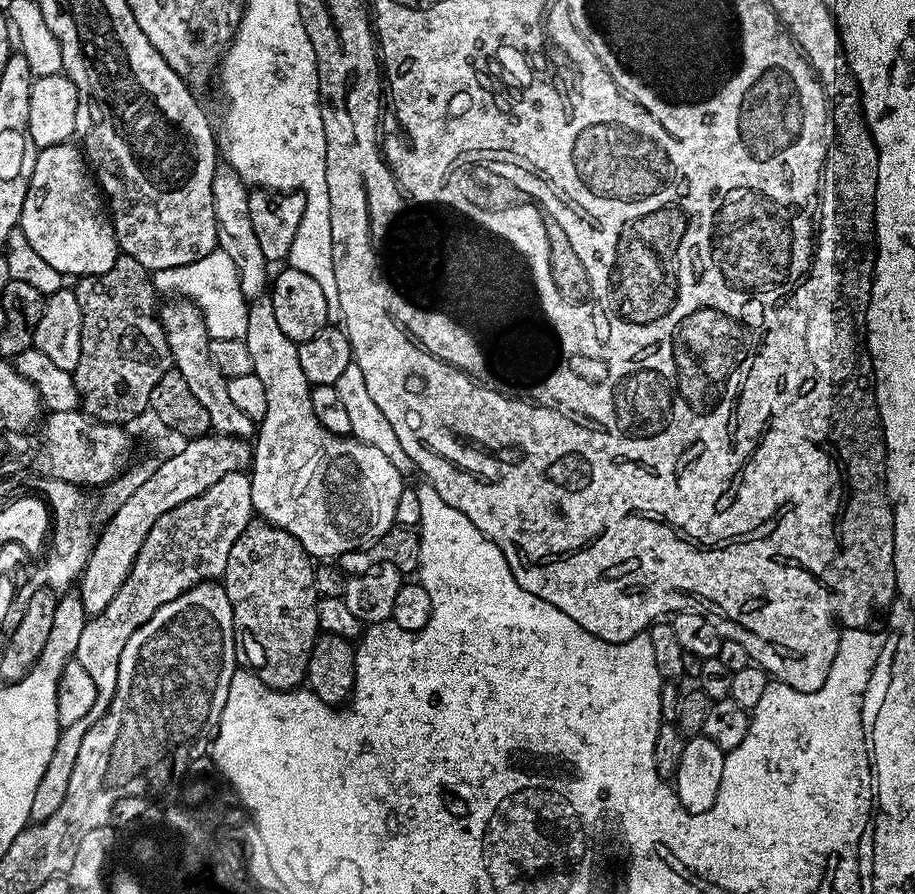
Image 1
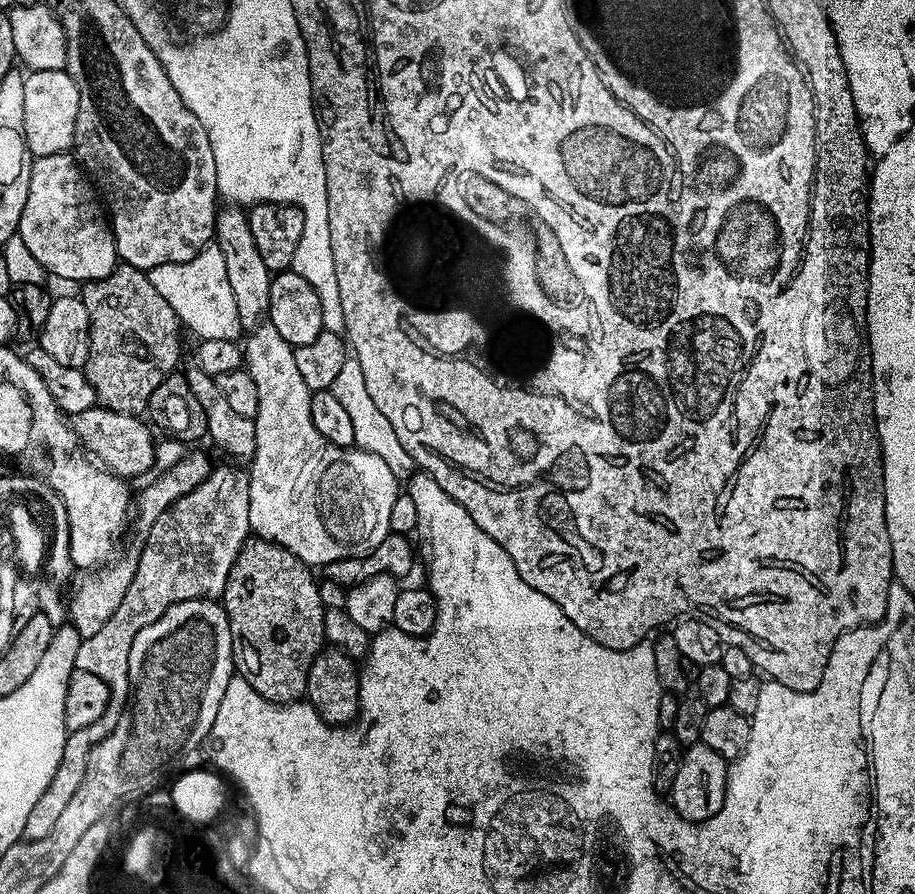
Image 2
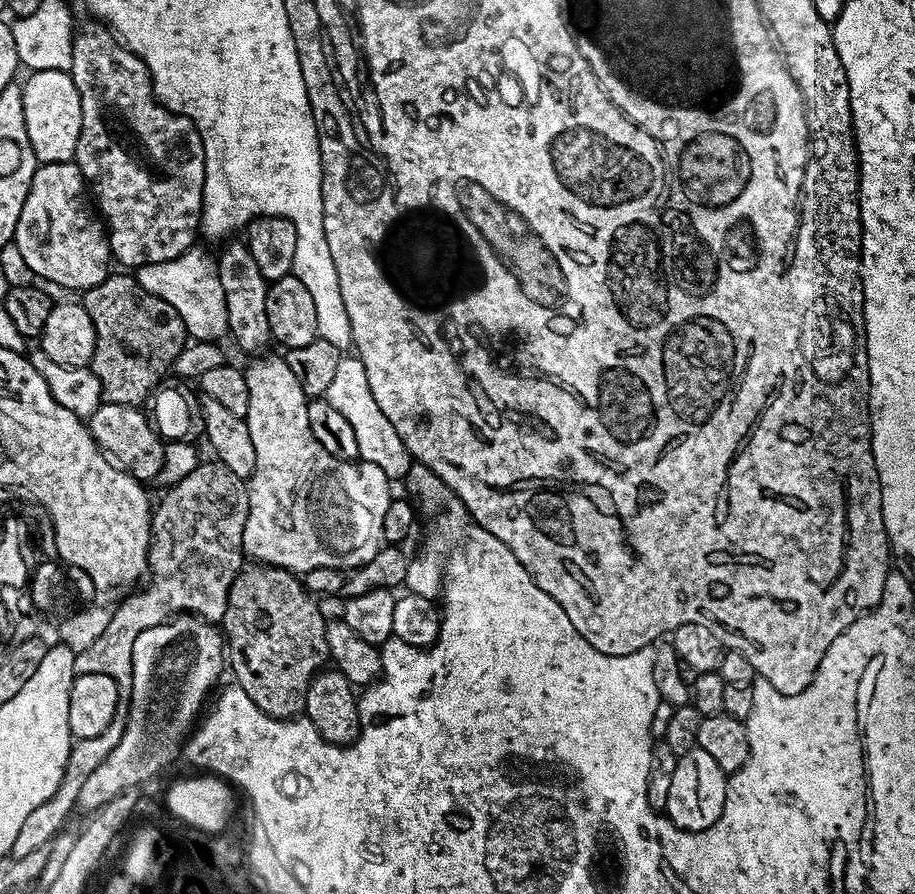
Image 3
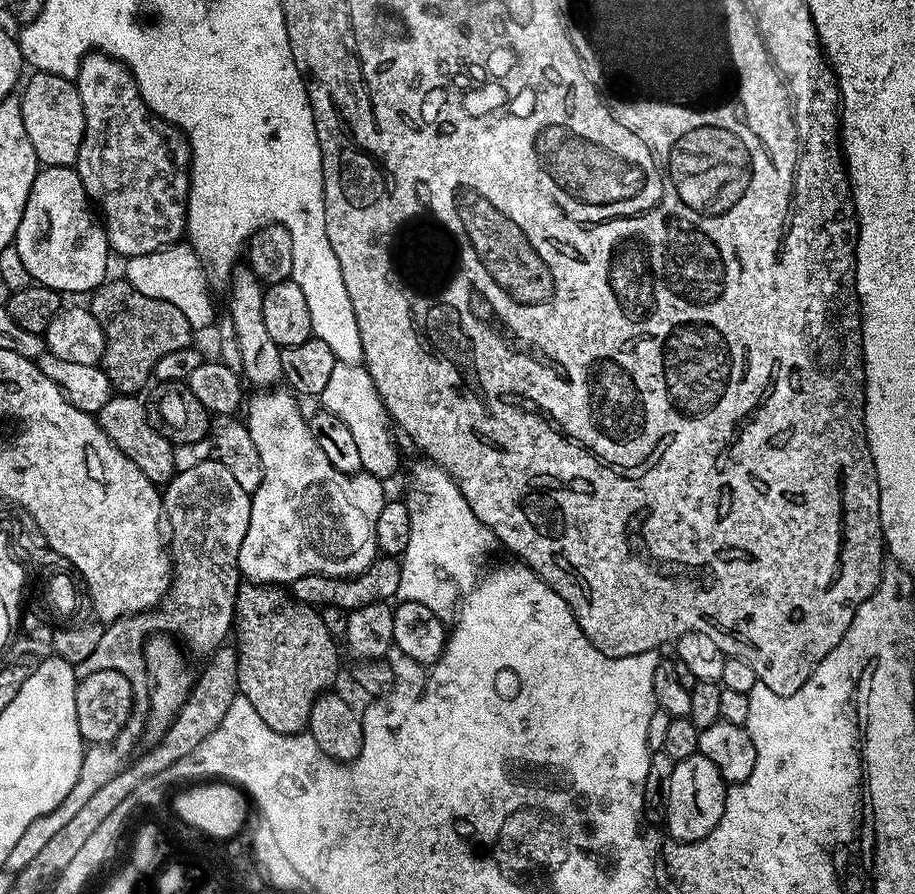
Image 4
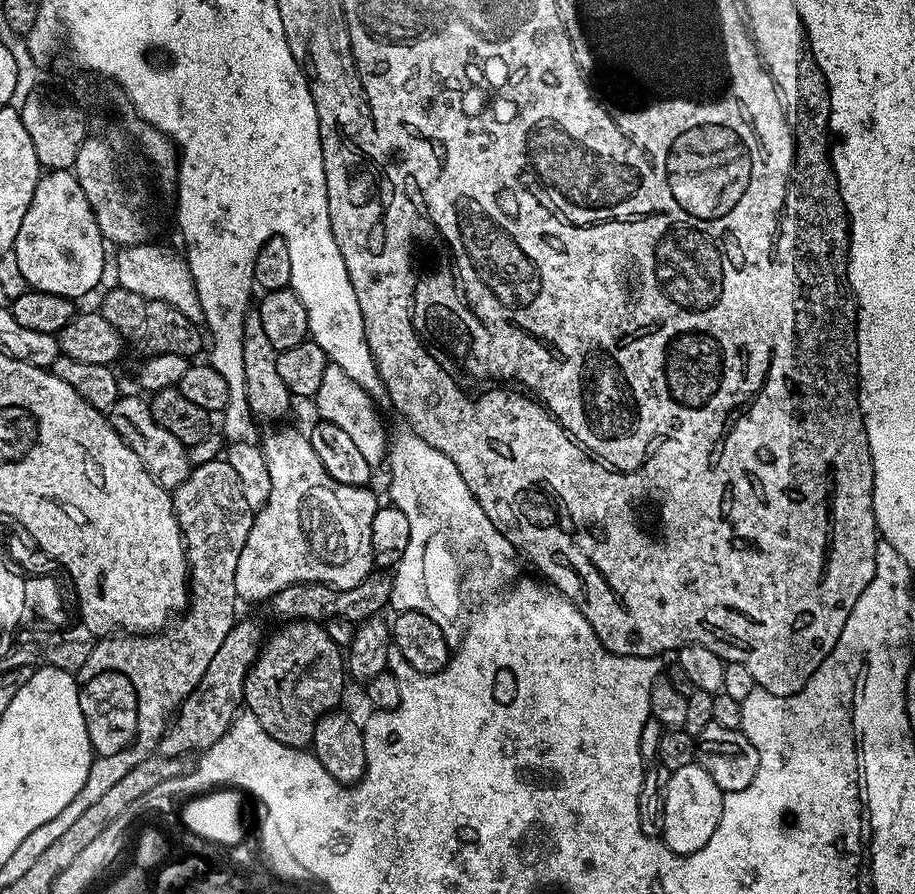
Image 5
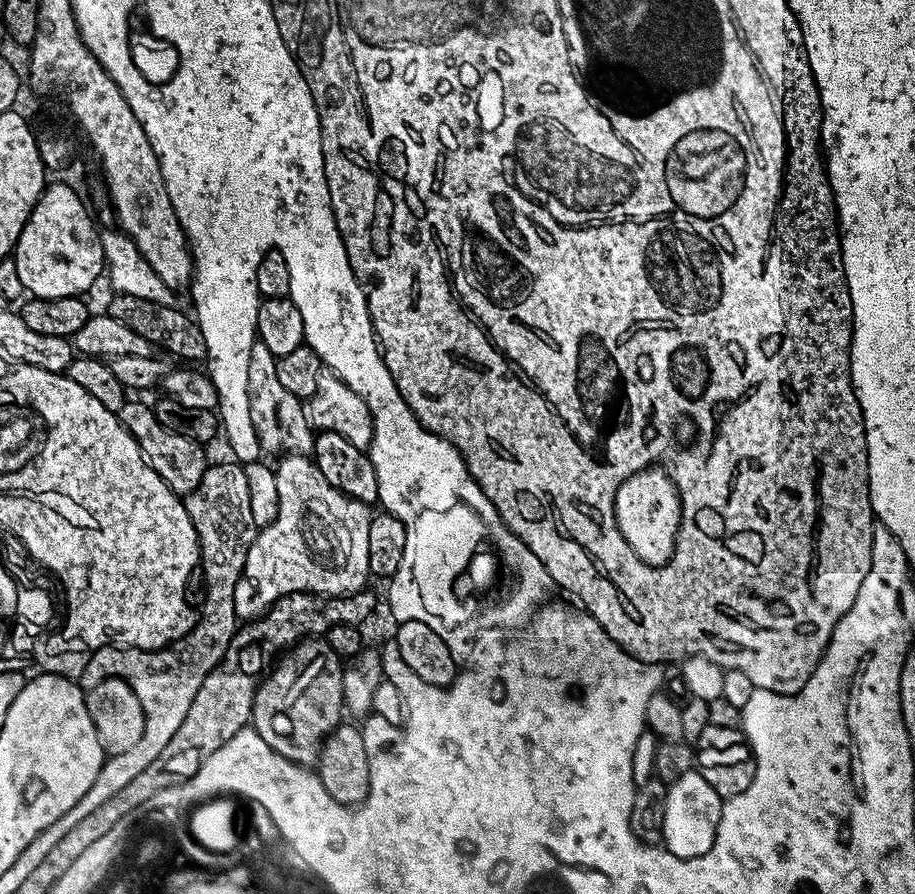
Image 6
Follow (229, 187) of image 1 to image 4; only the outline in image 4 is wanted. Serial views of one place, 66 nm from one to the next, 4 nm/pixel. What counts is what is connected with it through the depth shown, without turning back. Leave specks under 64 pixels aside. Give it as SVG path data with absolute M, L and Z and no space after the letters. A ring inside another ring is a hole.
M237 266L232 270L230 291L228 296L228 316L232 319L232 332L238 350L240 351L240 367L243 379L249 385L257 384L260 390L281 383L284 371L282 370L282 358L279 346L270 338L266 330L266 321L262 318L262 298L264 297L265 285L252 273L247 266Z

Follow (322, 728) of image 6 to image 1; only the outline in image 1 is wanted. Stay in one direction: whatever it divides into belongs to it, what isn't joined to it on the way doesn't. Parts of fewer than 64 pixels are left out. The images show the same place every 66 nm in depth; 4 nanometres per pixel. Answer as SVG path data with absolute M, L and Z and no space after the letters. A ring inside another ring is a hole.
M256 518L230 546L222 583L226 598L230 598L236 646L243 663L245 660L268 688L279 692L299 689L308 674L310 650L321 631L313 557L286 530Z

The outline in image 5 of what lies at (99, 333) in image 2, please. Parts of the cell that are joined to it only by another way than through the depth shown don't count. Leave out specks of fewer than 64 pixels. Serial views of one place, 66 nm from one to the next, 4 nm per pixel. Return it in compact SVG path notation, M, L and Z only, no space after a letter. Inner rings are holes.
M119 286L112 289L104 296L104 305L99 305L98 311L118 330L118 334L129 345L132 344L138 351L144 352L145 357L158 354L182 354L189 358L196 358L200 352L200 332L193 321L188 320L164 300L142 298L142 294L133 294Z

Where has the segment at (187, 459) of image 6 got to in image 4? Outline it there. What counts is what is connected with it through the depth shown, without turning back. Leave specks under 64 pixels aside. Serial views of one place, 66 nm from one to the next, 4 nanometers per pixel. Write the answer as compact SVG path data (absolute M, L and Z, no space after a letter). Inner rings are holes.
M113 394L110 402L106 402L98 414L100 428L110 438L110 442L114 442L114 446L118 446L118 450L122 450L126 458L130 458L130 462L134 462L134 466L138 466L138 470L142 470L142 474L146 474L146 478L150 478L153 484L167 485L178 471L177 449L154 423L146 404L136 399L140 398L132 394Z

